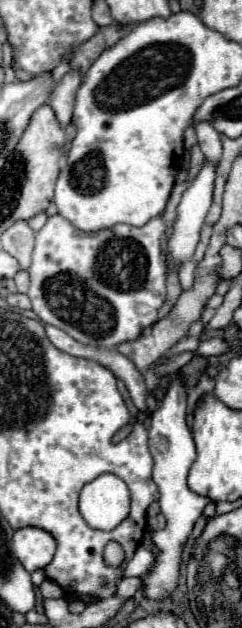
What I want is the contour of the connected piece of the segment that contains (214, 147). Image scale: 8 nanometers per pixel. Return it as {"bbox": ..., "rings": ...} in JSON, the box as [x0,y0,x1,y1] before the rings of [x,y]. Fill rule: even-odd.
{"bbox":[194,122,222,162],"rings":[[[196,122],[194,128],[198,134],[198,144],[204,152],[204,158],[218,162],[220,154],[222,154],[222,142],[220,142],[218,130],[210,122]]]}

